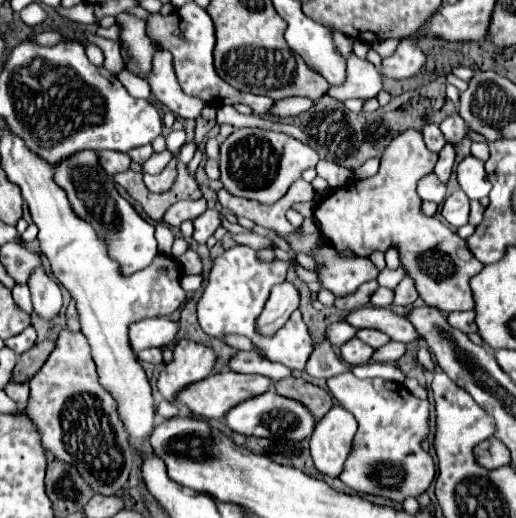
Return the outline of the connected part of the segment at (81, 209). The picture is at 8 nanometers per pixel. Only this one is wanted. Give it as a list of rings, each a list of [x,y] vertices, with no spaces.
[[[82,150],[74,156],[68,156],[66,160],[60,160],[54,166],[54,182],[64,188],[74,212],[78,212],[80,218],[88,220],[96,228],[96,232],[106,238],[110,256],[120,262],[124,274],[142,270],[152,262],[152,258],[158,254],[154,226],[140,218],[140,214],[130,206],[130,202],[116,192],[114,180],[100,168],[98,152]]]

